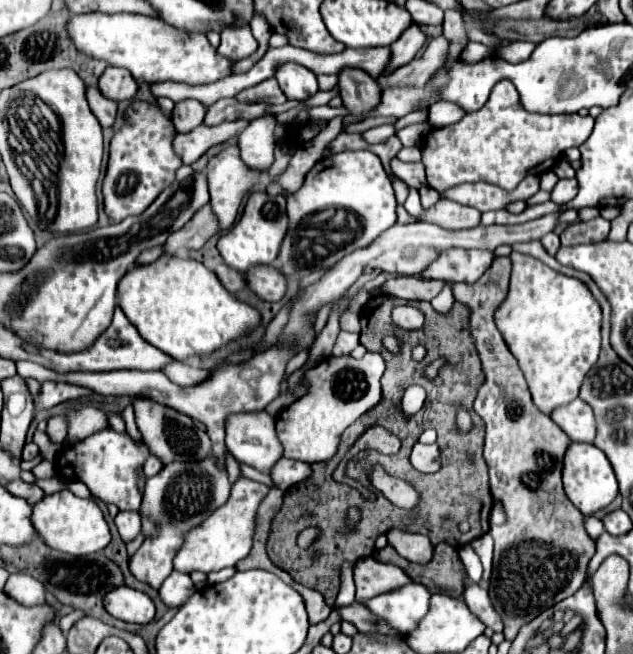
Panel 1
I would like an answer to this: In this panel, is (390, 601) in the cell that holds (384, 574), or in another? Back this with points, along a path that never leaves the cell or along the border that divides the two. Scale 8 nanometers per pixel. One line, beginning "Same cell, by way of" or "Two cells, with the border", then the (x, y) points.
Two cells, with the border (364, 603), (364, 601), (385, 594), (385, 592), (396, 590), (412, 581)

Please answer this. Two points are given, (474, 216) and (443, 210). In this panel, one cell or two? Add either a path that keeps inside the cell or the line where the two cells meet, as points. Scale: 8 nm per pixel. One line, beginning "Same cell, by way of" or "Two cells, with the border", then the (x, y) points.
Same cell, by way of (461, 222)

